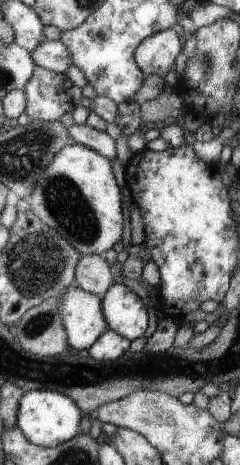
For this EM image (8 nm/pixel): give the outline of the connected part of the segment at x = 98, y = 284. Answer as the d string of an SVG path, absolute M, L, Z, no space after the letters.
M92 253L79 258L75 268L74 284L84 292L101 297L112 283L110 266L102 255Z

